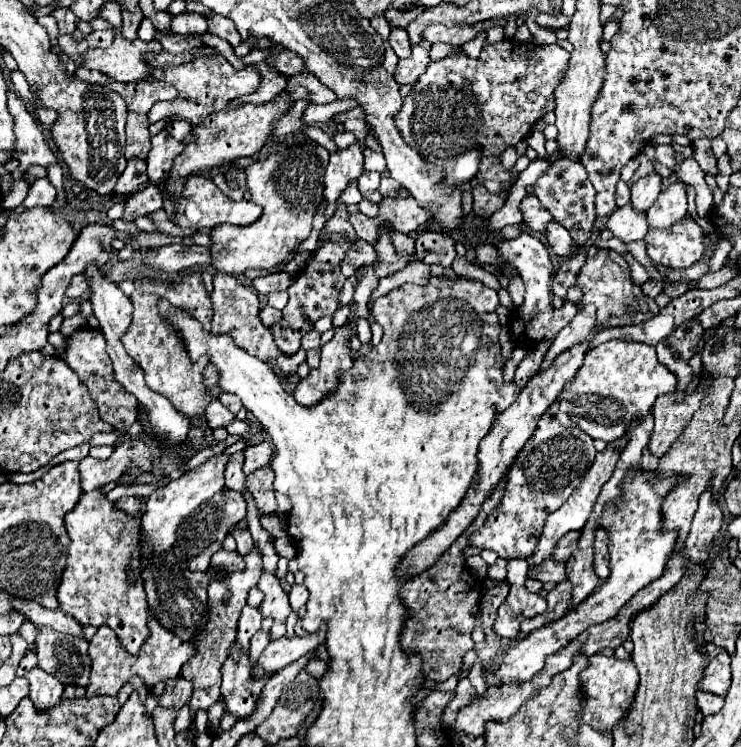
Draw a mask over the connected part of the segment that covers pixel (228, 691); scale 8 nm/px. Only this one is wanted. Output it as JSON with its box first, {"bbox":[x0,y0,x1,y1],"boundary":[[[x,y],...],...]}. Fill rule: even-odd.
{"bbox":[221,641,267,719],"boundary":[[[235,641],[231,645],[231,653],[223,663],[223,685],[221,699],[225,703],[225,711],[237,719],[247,719],[257,709],[257,701],[267,683],[267,677],[253,677],[255,663],[249,659],[249,651]]]}

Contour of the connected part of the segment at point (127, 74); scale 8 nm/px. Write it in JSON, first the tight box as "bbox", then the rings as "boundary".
{"bbox":[83,35,161,81],"boundary":[[[115,35],[111,47],[107,49],[87,49],[83,53],[83,67],[97,69],[115,81],[137,81],[151,75],[151,69],[143,65],[141,55],[147,53],[147,49],[161,49],[157,41],[127,41],[123,35]]]}

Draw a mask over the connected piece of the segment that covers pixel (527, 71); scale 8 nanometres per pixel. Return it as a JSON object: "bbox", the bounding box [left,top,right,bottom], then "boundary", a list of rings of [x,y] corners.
{"bbox":[395,39,569,185],"boundary":[[[503,39],[489,45],[485,41],[483,51],[477,59],[457,53],[441,61],[429,63],[427,71],[413,85],[409,95],[403,99],[401,111],[395,115],[395,123],[403,139],[425,139],[421,145],[423,159],[443,167],[445,181],[449,185],[461,185],[471,181],[477,175],[481,149],[487,149],[489,155],[501,155],[507,147],[523,141],[533,125],[549,111],[555,109],[553,91],[563,81],[567,71],[569,53],[559,45],[533,45],[519,43],[515,39]]]}

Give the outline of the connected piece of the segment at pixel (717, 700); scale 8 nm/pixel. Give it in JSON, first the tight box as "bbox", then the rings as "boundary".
{"bbox":[697,691,723,715],"boundary":[[[697,691],[697,707],[703,715],[717,713],[723,707],[723,697],[711,695],[711,693],[705,693],[705,691]]]}

